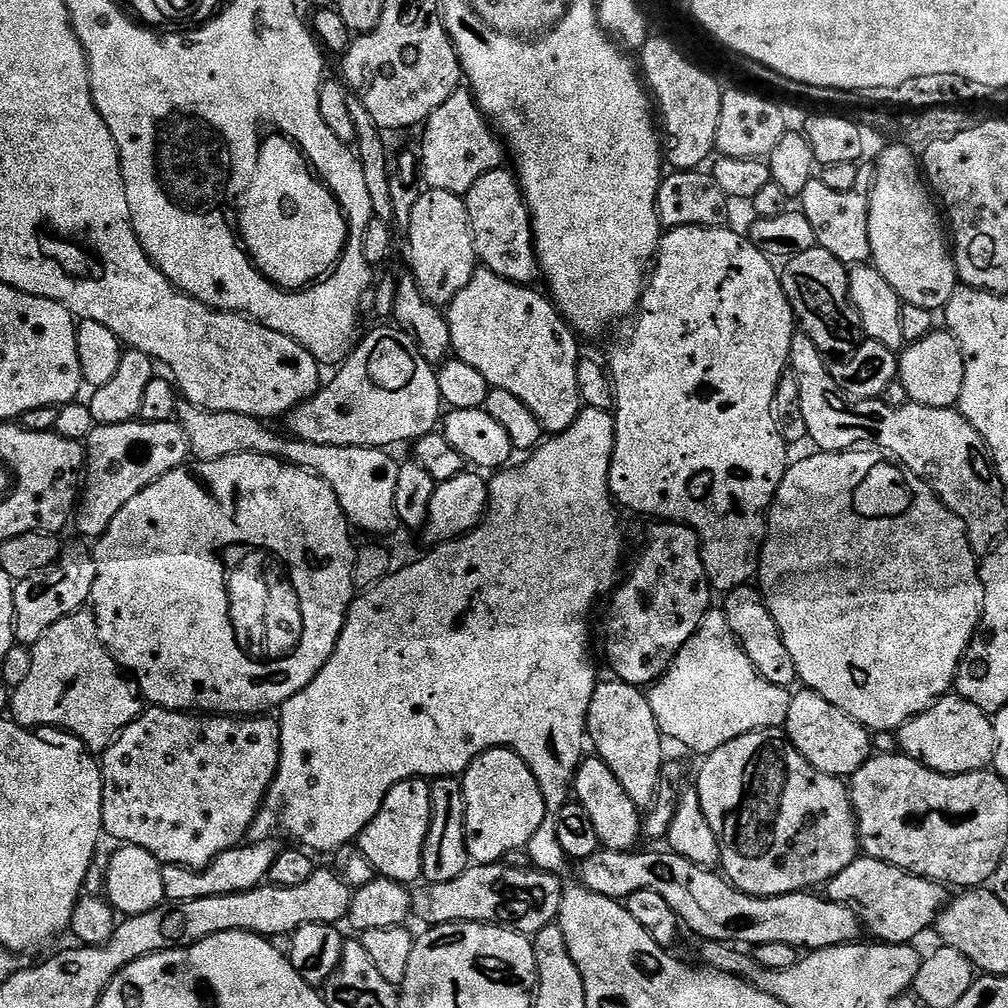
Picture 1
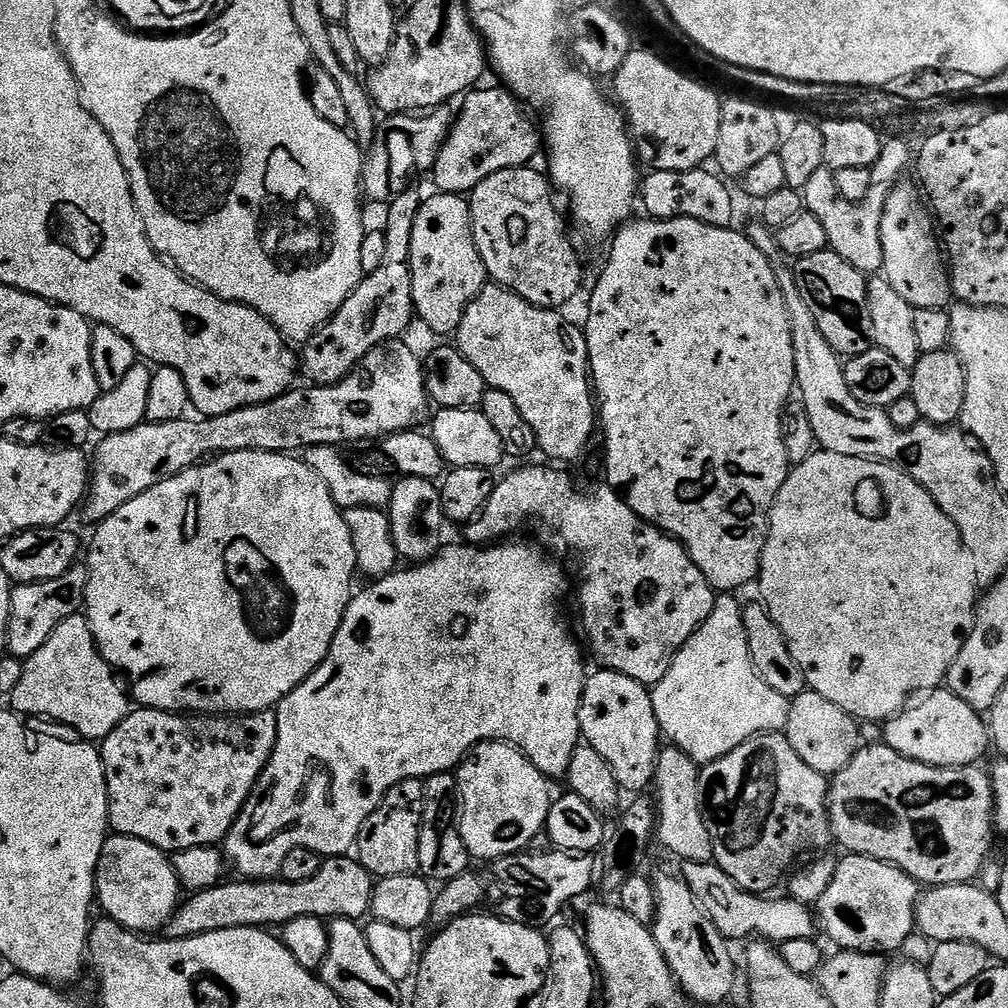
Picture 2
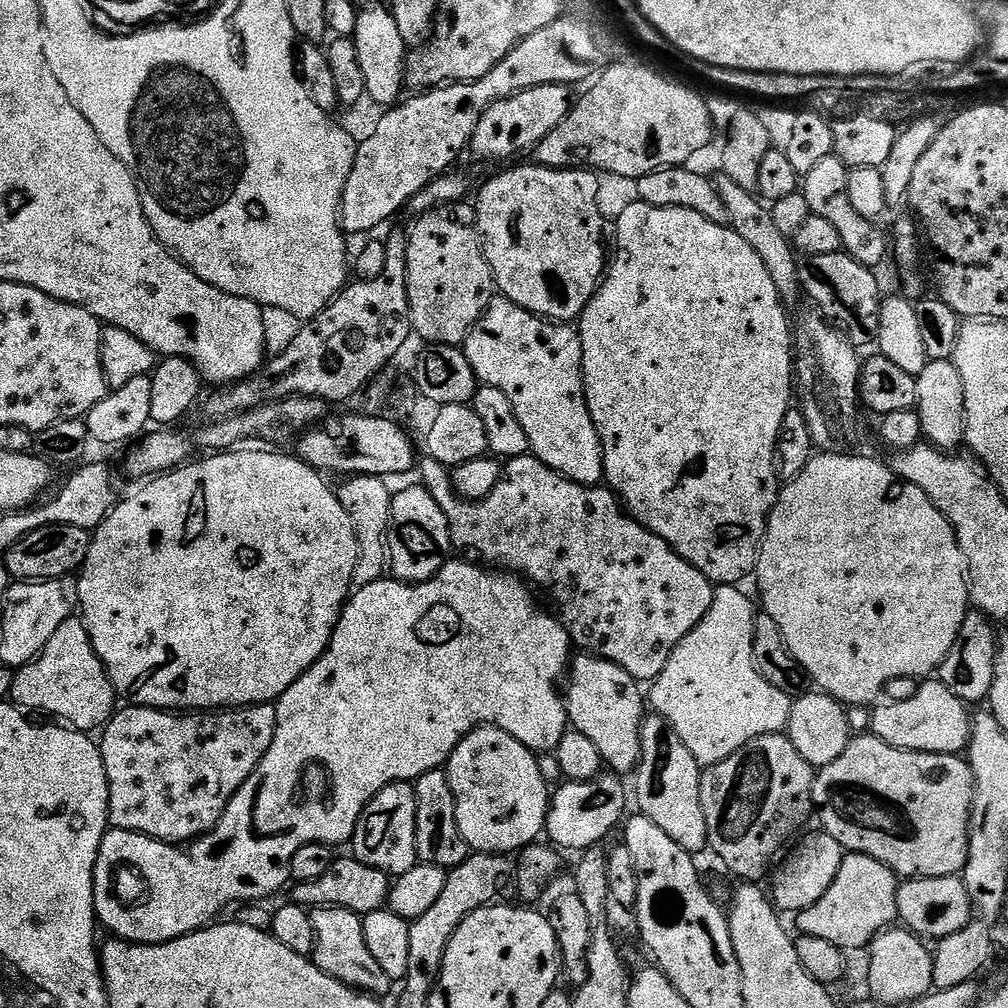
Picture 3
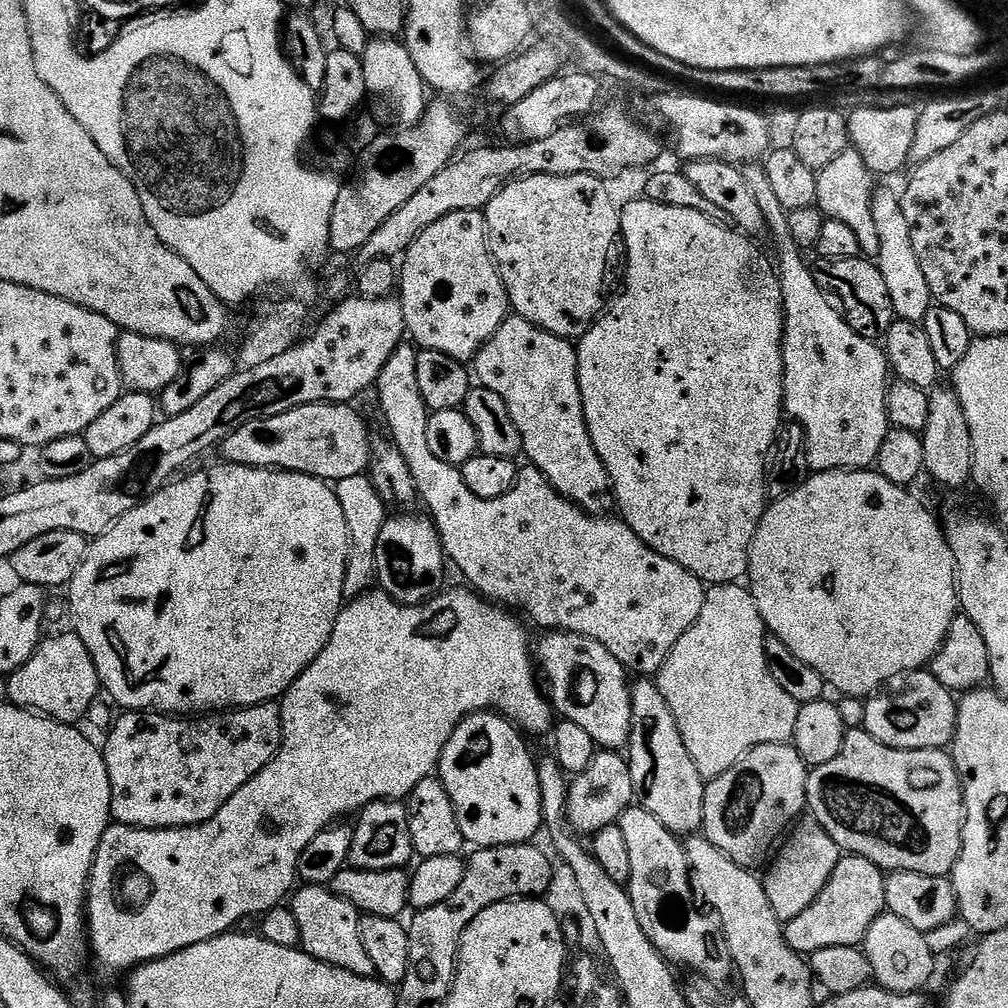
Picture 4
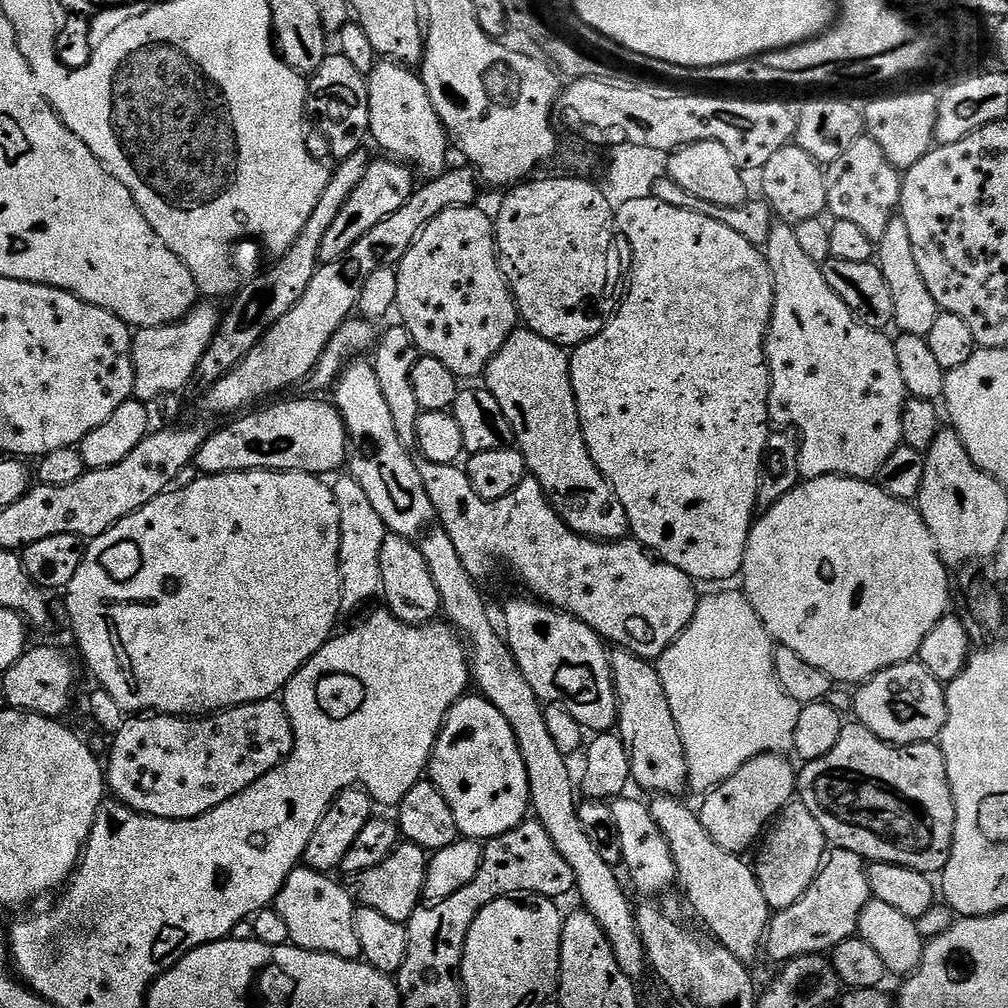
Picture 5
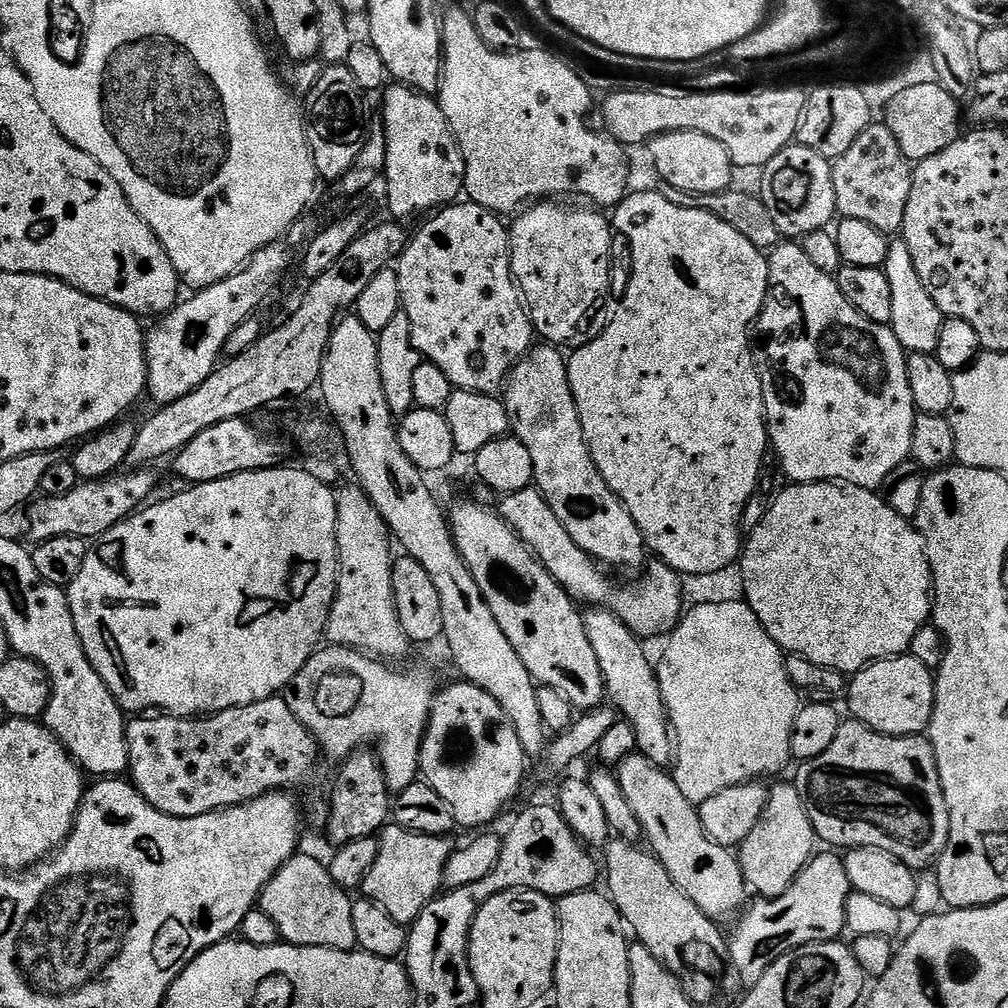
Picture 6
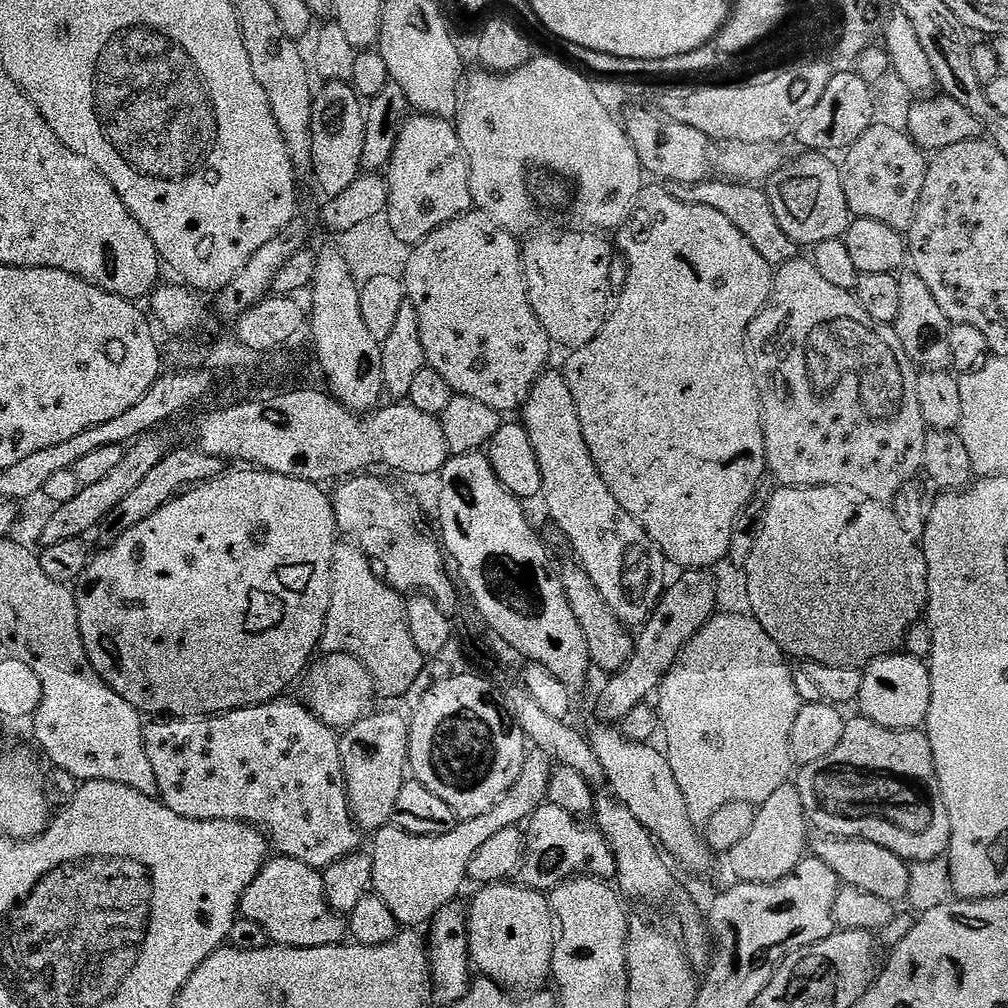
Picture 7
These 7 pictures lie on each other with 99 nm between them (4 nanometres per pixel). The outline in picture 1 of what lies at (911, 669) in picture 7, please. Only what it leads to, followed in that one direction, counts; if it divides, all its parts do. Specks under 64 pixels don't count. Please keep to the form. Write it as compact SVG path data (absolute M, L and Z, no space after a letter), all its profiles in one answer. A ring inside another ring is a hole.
M958 695L942 696L925 712L900 727L898 748L911 760L917 760L922 766L942 774L953 776L985 771L991 765L996 749L992 716L978 710L974 702L966 702Z

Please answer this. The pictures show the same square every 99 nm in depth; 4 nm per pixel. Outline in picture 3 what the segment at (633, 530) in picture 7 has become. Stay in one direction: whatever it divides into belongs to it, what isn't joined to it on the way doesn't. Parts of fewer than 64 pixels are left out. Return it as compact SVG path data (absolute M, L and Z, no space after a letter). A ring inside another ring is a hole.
M493 295L490 306L479 322L470 330L462 350L474 370L477 381L483 386L494 386L510 398L522 430L526 430L531 455L579 484L596 486L604 480L604 452L600 448L600 435L590 418L584 397L584 355L579 331L571 323L553 322L535 316L522 306L510 302L502 295Z

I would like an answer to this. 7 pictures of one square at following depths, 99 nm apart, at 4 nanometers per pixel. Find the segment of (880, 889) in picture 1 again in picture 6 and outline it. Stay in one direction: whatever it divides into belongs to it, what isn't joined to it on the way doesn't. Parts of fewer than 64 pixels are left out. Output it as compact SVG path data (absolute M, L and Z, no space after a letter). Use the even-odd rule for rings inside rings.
M824 851L828 852L813 855L786 894L757 899L757 904L749 903L739 917L740 925L733 930L732 936L730 932L731 963L745 968L749 977L760 976L775 960L796 948L837 939L840 931L845 931L848 923L846 906L848 897L853 893L852 883L846 874L843 859L835 851Z

